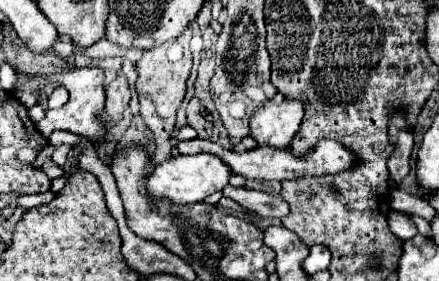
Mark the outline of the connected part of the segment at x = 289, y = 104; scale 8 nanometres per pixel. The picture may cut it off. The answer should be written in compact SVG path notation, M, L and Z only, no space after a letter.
M274 95L260 109L252 113L250 135L258 145L288 147L304 117L304 101Z

